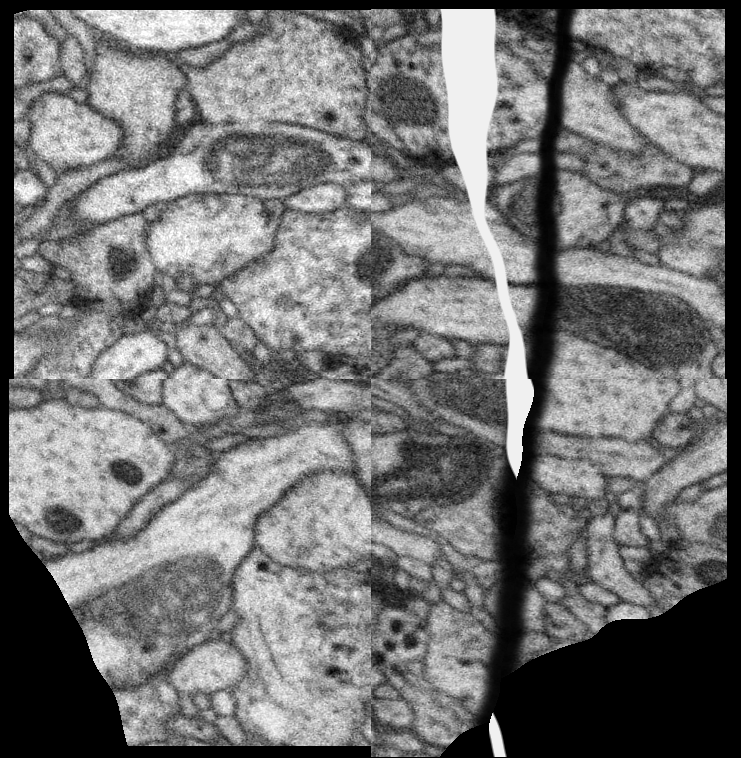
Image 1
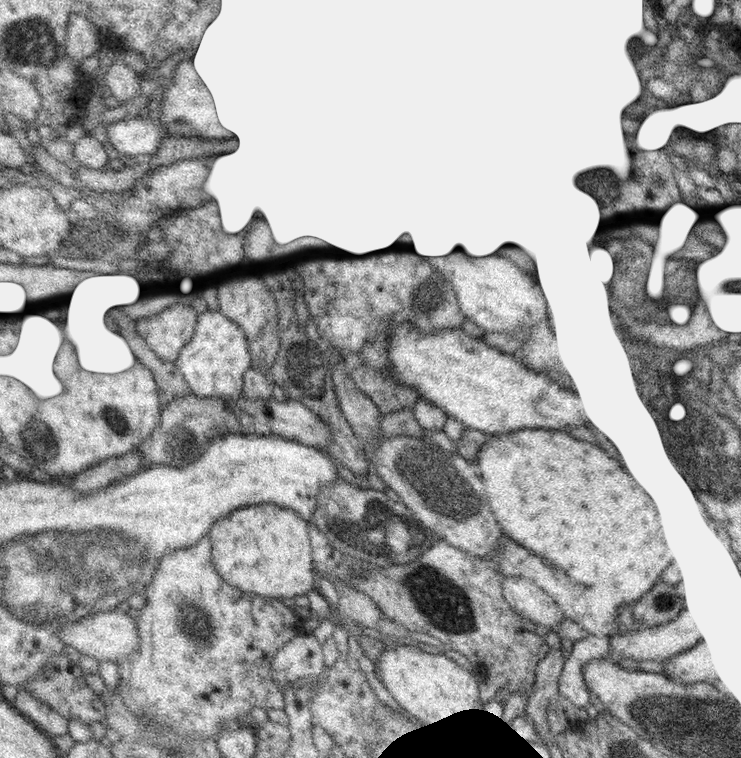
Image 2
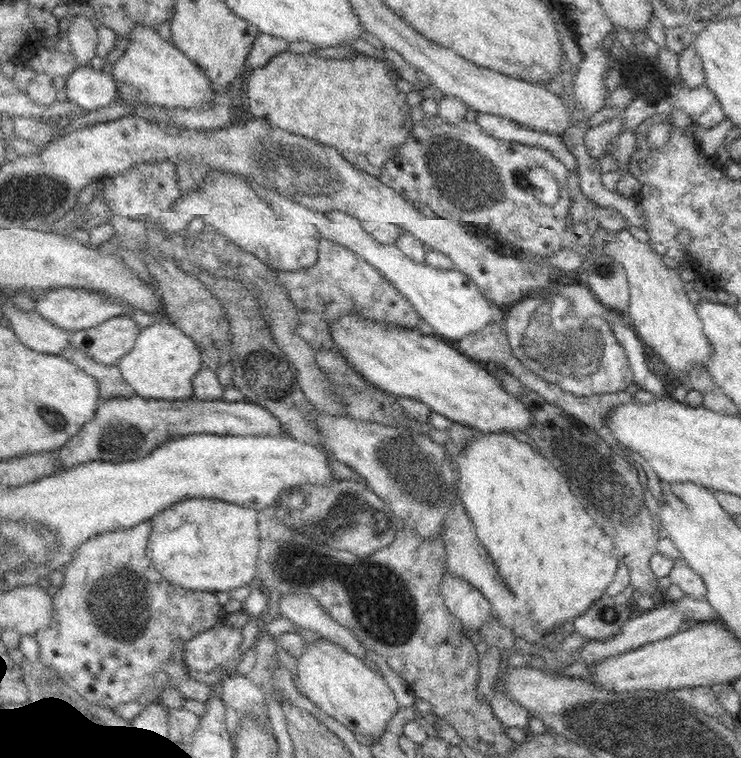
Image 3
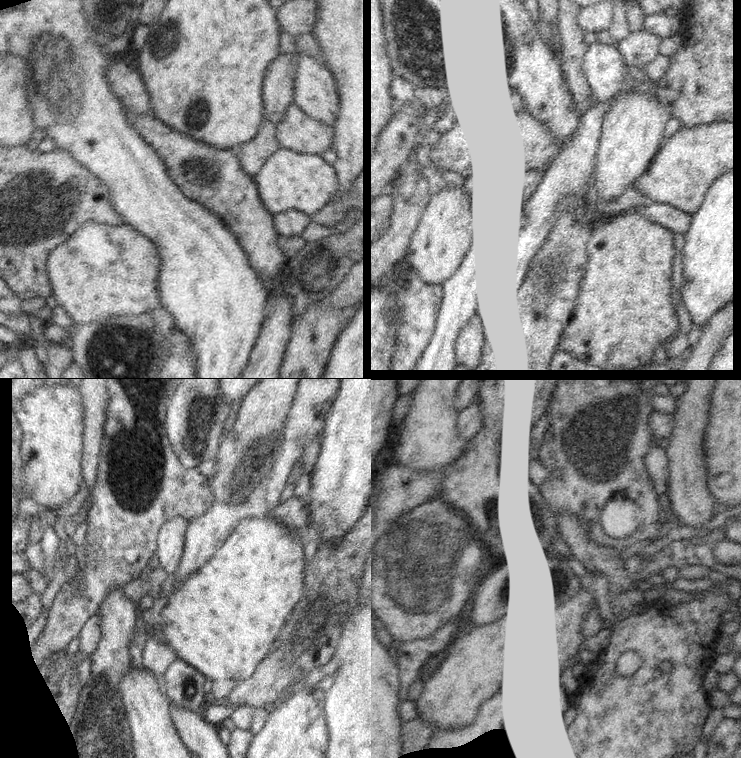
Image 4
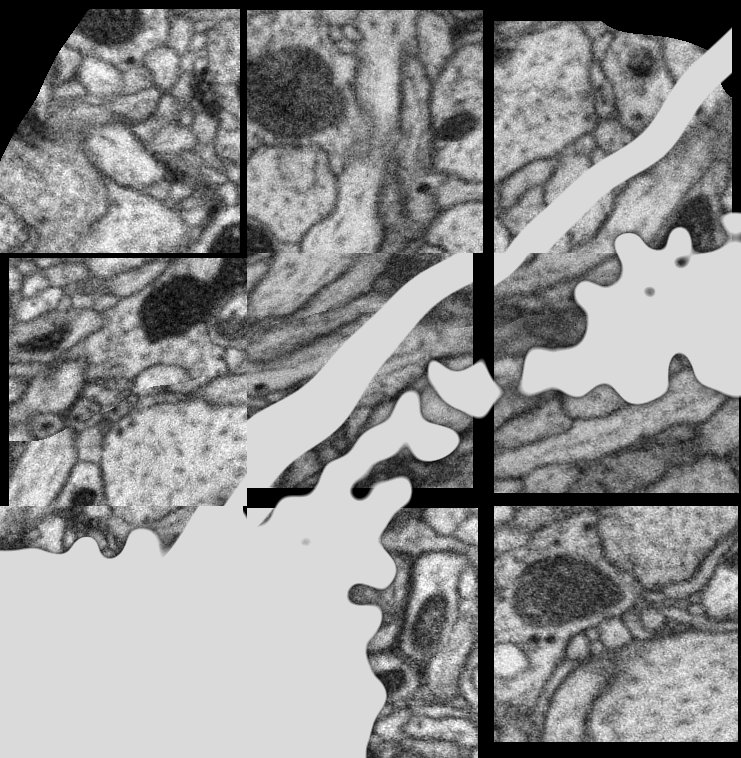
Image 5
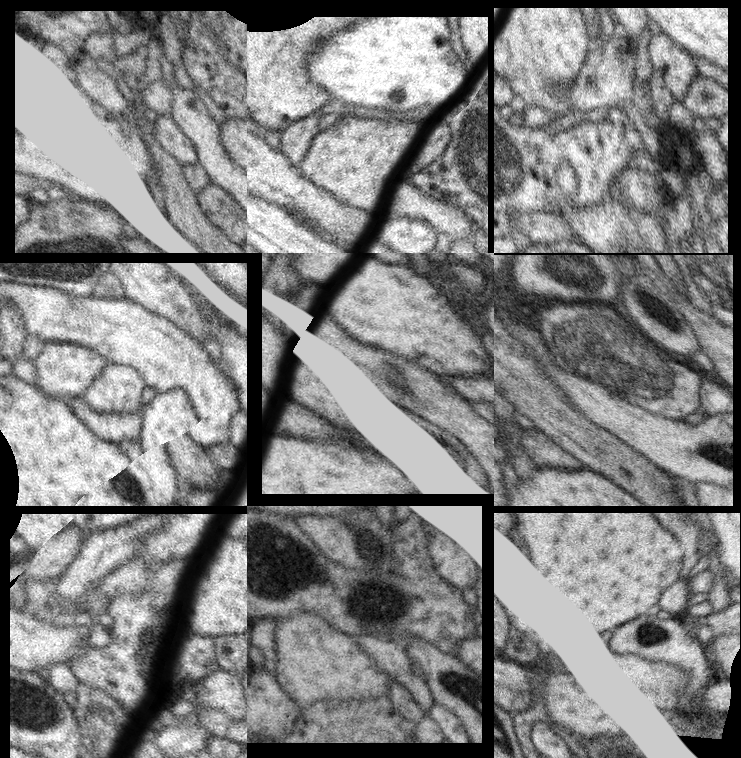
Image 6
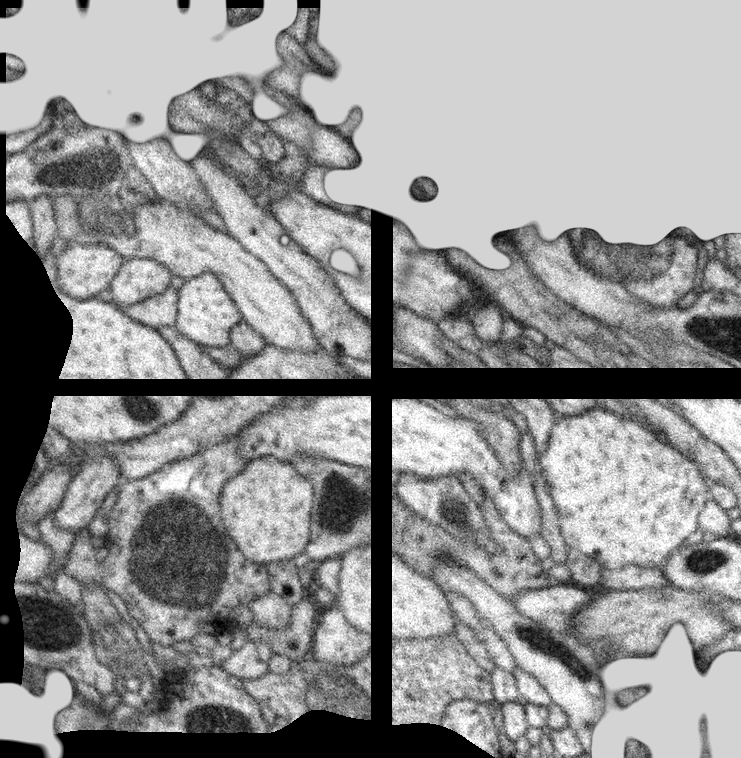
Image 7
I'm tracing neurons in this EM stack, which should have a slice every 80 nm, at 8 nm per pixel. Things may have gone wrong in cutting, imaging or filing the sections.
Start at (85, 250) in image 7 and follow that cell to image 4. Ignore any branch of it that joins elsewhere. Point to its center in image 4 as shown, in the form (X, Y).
(316, 99)

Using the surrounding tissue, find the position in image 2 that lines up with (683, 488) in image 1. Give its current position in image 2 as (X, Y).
(634, 662)

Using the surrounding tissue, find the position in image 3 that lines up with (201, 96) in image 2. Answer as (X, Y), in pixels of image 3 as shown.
(141, 59)

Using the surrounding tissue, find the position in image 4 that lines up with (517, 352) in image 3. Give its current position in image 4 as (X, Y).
(394, 526)

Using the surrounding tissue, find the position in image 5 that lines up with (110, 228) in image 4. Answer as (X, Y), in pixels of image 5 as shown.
(322, 161)

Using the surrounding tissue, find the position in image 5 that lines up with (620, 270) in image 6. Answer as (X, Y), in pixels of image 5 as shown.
(412, 677)

